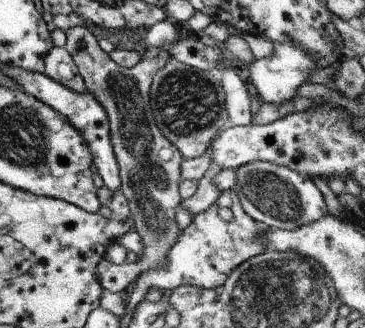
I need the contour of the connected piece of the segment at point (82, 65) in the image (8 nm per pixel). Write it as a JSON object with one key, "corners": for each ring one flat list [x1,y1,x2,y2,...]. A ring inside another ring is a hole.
{"corners":[[85,25,71,27,64,34,64,48,75,62,85,90,91,93,107,115,111,133,109,141,118,167,120,190,127,201,133,231,140,235,143,245,141,257,133,263,117,265,102,258,96,265,96,278,102,289,119,293,143,271,163,267,167,263,167,251,175,245,180,234,173,217,181,203,178,183,181,181,179,165,183,157,170,141,160,135,151,115,148,97,153,74,169,59,169,55,162,48,149,45,137,65,123,69,97,46,95,36]]}

